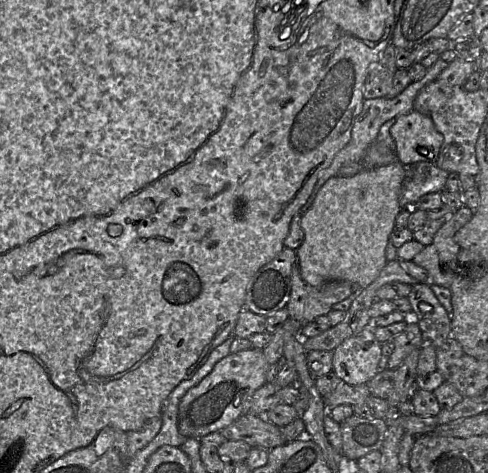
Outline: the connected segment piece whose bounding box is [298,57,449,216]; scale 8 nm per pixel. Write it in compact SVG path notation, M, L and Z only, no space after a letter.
M439 57L439 59L429 68L427 68L427 72L418 81L411 82L400 94L393 98L381 97L381 98L373 98L373 99L364 99L362 111L356 116L353 127L351 138L346 146L340 150L332 160L331 164L323 170L320 174L319 179L314 186L314 189L308 198L306 204L302 206L298 213L301 213L302 216L306 213L306 211L311 207L318 191L325 184L325 182L334 176L337 176L339 170L347 164L350 163L358 163L362 160L363 155L368 148L368 146L373 143L378 136L380 127L388 120L398 117L402 114L406 114L413 110L414 100L419 93L419 91L428 83L436 80L439 74L447 68L449 65L448 62L444 61Z

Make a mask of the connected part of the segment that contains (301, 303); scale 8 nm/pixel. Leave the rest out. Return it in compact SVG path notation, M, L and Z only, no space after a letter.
M296 255L291 274L290 298L286 308L291 319L304 325L318 316L327 315L334 304L358 293L359 290L362 289L342 280L329 281L320 286L309 285L301 277Z

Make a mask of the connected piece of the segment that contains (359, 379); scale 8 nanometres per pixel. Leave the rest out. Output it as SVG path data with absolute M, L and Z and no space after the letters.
M372 329L347 338L334 351L333 370L345 383L367 384L379 372L382 344Z

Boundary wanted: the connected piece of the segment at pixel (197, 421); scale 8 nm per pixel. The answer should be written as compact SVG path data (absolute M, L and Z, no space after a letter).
M251 348L230 353L216 363L213 370L190 388L178 406L178 429L187 438L198 438L220 432L243 414L248 413L254 392L266 382L273 382L276 365L271 366L261 349Z

